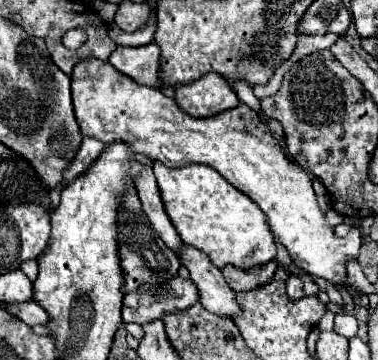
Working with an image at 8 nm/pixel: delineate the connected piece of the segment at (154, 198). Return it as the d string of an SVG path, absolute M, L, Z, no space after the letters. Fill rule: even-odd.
M143 166L141 174L135 178L135 188L139 194L139 200L143 204L143 210L147 214L147 218L151 220L151 226L157 230L157 234L163 238L163 242L171 248L171 250L179 250L181 248L181 238L177 234L177 230L173 228L163 202L161 202L161 194L153 176L151 166Z

